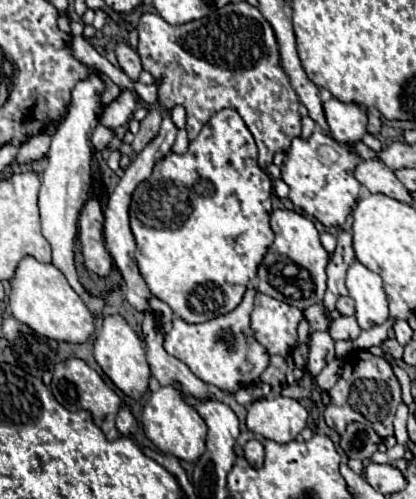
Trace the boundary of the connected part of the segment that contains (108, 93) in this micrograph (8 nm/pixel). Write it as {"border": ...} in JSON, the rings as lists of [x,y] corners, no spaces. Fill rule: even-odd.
{"border":[[[102,74],[102,80],[104,80],[104,90],[100,92],[100,104],[102,106],[108,106],[108,104],[112,104],[118,96],[120,96],[120,86],[118,84],[114,84],[108,76],[104,76]]]}

